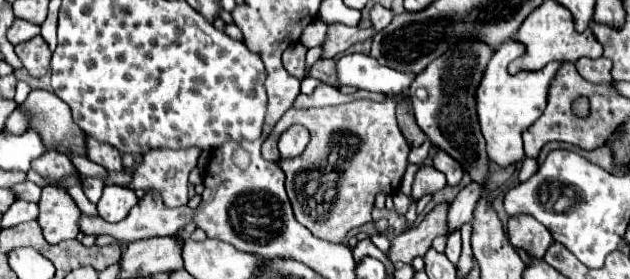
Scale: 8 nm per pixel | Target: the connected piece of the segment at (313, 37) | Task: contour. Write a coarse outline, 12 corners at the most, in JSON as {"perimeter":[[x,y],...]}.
{"perimeter":[[314,20],[300,36],[306,48],[320,46],[326,36],[326,24]]}

